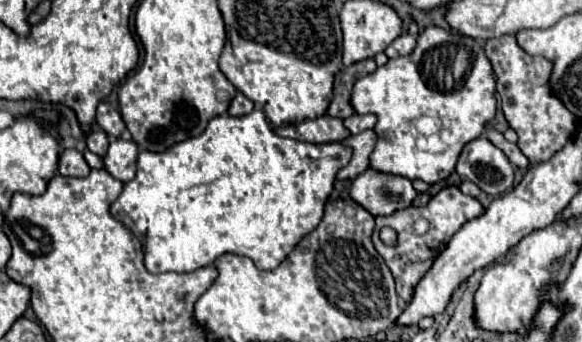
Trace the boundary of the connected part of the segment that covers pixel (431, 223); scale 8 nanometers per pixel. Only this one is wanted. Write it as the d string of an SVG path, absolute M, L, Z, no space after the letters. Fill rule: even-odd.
M448 186L442 188L426 206L422 208L404 208L400 212L394 212L392 216L382 216L376 218L376 230L374 230L374 246L388 264L394 280L396 280L396 292L398 296L408 304L412 300L412 292L416 284L424 278L424 274L430 270L432 262L440 254L440 250L448 244L448 240L472 218L478 218L484 214L484 206L472 198L460 192L458 186ZM384 226L390 226L396 230L398 238L394 246L386 246L380 240L380 230Z

